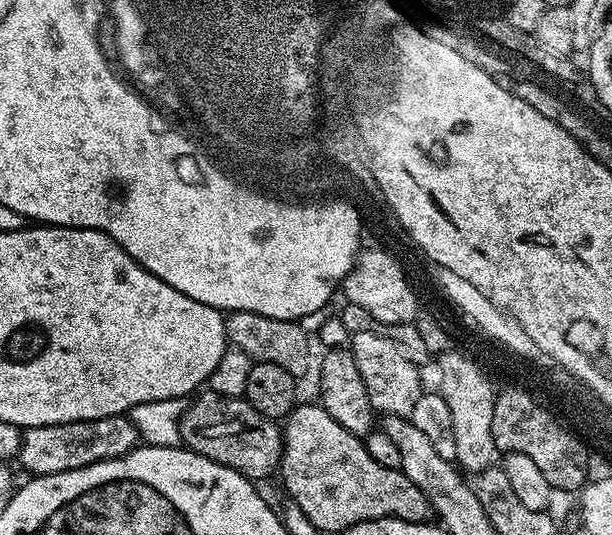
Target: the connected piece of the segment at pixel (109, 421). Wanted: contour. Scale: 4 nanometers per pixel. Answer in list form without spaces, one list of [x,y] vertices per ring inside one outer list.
[[[126,415],[45,425],[23,432],[22,446],[16,461],[17,464],[20,463],[27,469],[27,474],[43,477],[88,467],[92,463],[106,461],[109,457],[122,457],[126,453],[131,453],[139,441],[140,438],[134,430],[134,424]]]

